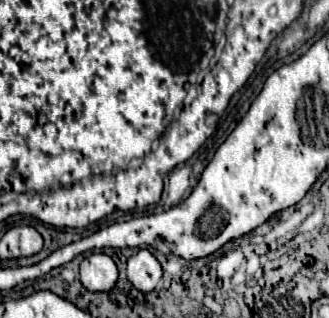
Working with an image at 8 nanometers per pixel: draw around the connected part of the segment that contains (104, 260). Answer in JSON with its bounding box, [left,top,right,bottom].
[81,254,117,290]

